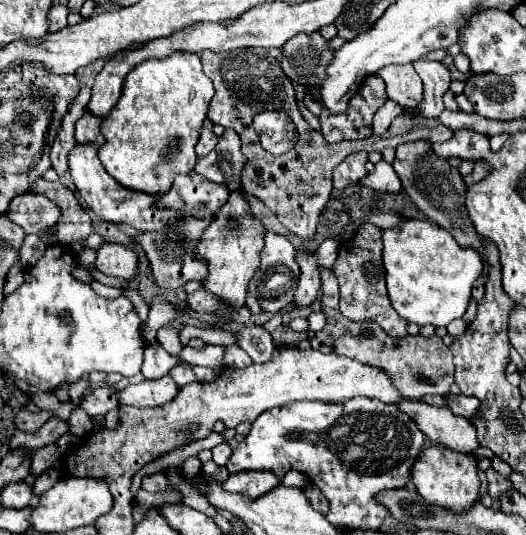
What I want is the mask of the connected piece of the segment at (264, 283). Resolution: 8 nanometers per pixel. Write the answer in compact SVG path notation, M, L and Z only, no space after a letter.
M268 231L266 237L264 237L264 249L262 249L260 257L262 257L262 263L260 263L260 267L256 269L256 273L250 281L248 293L254 295L260 301L262 311L278 313L280 309L284 309L286 305L292 303L294 289L296 289L298 279L300 279L300 267L296 263L296 249L286 237Z

